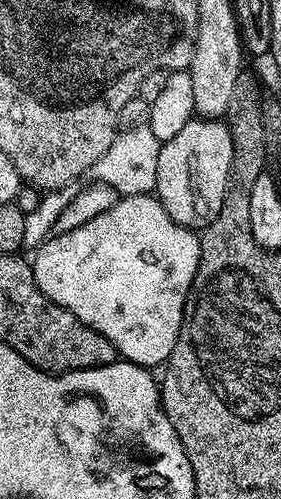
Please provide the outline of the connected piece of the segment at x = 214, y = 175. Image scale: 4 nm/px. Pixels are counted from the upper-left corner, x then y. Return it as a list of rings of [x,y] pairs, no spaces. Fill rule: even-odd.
[[[198,116],[189,121],[175,139],[164,142],[156,168],[155,196],[163,203],[167,215],[183,227],[194,231],[206,229],[223,207],[223,195],[229,186],[233,162],[231,131],[224,120]]]

